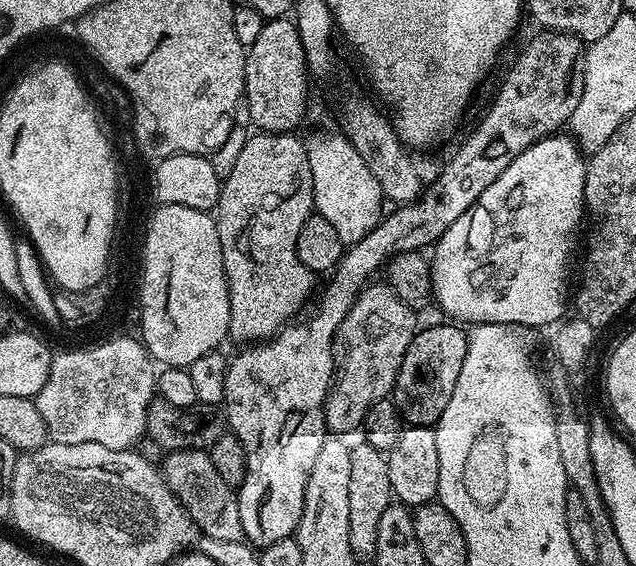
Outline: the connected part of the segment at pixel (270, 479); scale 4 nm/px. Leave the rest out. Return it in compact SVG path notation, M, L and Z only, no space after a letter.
M542 30L537 34L539 36L532 37L523 46L510 73L503 78L490 109L483 114L474 133L455 150L454 157L443 166L442 173L431 184L429 181L423 187L414 203L397 205L393 209L395 212L387 211L367 236L343 251L342 261L334 267L329 277L330 285L323 290L322 301L311 314L310 320L303 324L291 322L285 328L278 329L270 339L251 343L238 350L234 357L229 357L222 399L224 409L226 408L224 420L240 446L244 446L246 473L244 482L238 485L236 491L240 506L240 526L244 526L246 543L255 549L261 550L297 533L300 514L304 514L304 490L308 486L308 474L312 474L316 457L320 455L320 446L324 446L328 435L325 400L335 376L334 335L352 310L355 297L366 288L371 279L369 276L399 252L422 252L437 244L444 230L448 230L448 226L452 226L452 222L456 222L460 214L468 211L478 201L480 194L484 194L484 190L488 190L488 186L492 186L492 182L496 182L496 178L504 174L504 170L508 170L512 158L524 154L528 146L540 142L546 136L553 136L565 129L576 106L580 106L580 94L584 94L587 45L580 37L567 32Z

